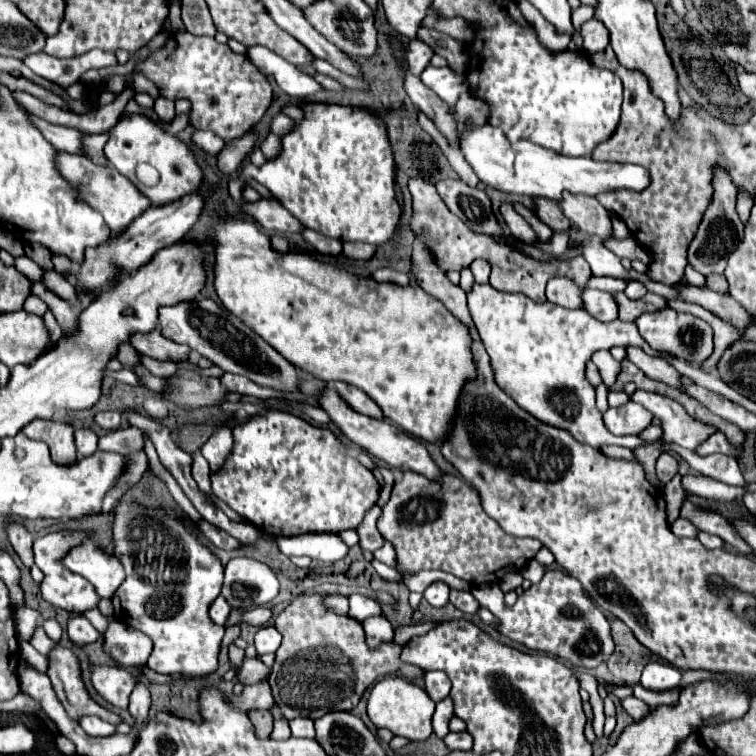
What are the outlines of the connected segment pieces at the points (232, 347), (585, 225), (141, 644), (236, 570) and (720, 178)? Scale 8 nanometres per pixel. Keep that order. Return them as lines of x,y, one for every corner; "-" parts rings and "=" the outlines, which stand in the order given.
212,300
182,302
172,308
162,308
160,330
164,338
176,344
188,344
192,350
208,358
224,372
246,376
258,386
266,386
278,392
300,392
298,368
288,362
280,352
276,352
268,342
264,342
258,334
254,334
240,318
234,318
234,314
230,314
=
562,194
560,208
564,216
574,222
586,234
598,234
600,238
612,238
610,218
606,208
592,196
586,194
=
112,620
104,632
102,648
118,666
142,666
152,652
152,642
132,626
=
232,558
226,564
222,596
232,608
270,604
278,594
278,580
270,568
252,558
=
716,168
716,174
714,174
714,200
710,204
710,208
706,210
704,214
704,220
688,248
688,264
702,272
702,274
712,274
712,272
718,272
722,274
724,268
726,268
726,258
728,258
728,252
732,252
732,244
734,248
738,246
738,238
742,238
742,220
736,212
736,196
738,196
738,190
736,186
730,182
730,176

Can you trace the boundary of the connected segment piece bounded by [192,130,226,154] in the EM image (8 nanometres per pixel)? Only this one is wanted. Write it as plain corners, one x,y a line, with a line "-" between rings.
198,130
192,140
194,140
194,144
206,148
206,150
212,152
212,154
214,154
216,150
220,150
220,148
226,146
226,142
224,142
220,136
216,136
214,132
208,132
208,130

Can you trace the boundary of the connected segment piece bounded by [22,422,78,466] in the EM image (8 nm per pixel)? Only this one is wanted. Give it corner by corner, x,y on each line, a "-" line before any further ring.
30,422
30,426
24,426
22,432
30,440
46,442
56,464
72,466
78,460
74,448
74,430
66,426
66,422

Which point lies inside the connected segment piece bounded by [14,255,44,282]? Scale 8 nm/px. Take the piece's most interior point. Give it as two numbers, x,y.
29,268

